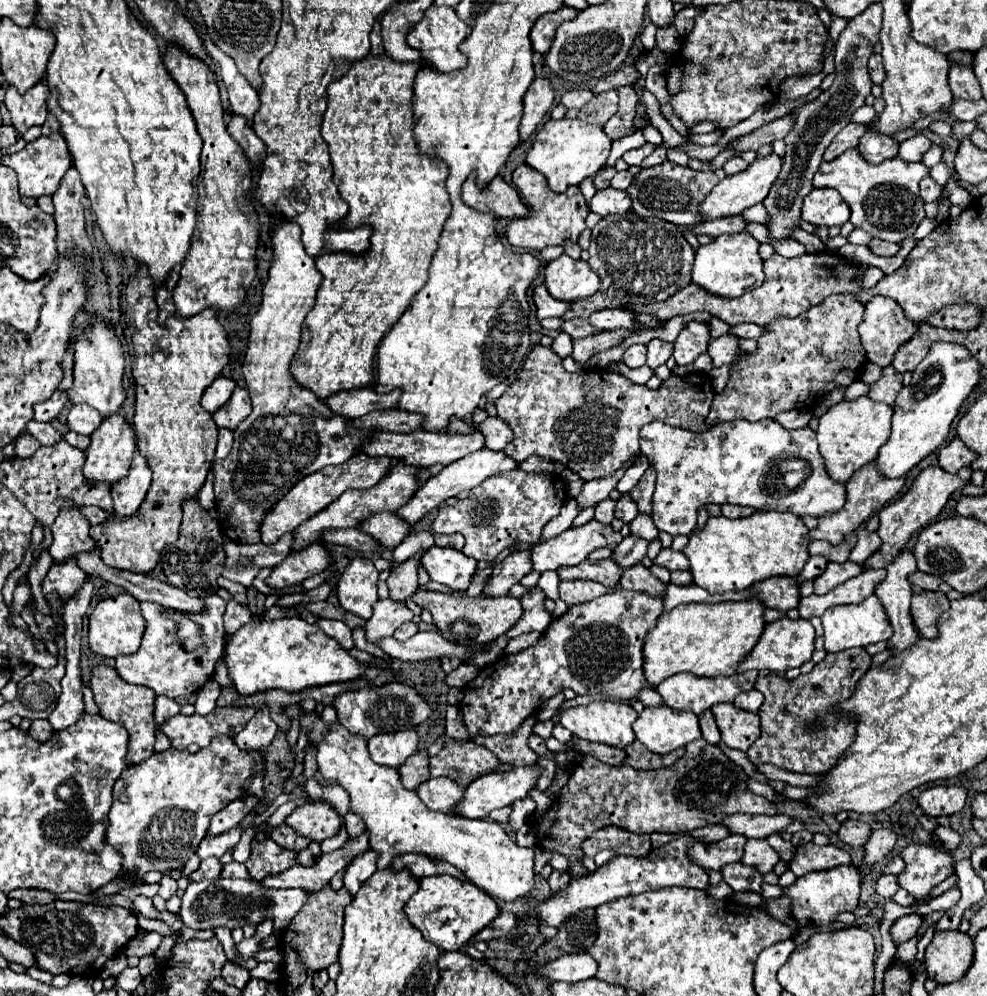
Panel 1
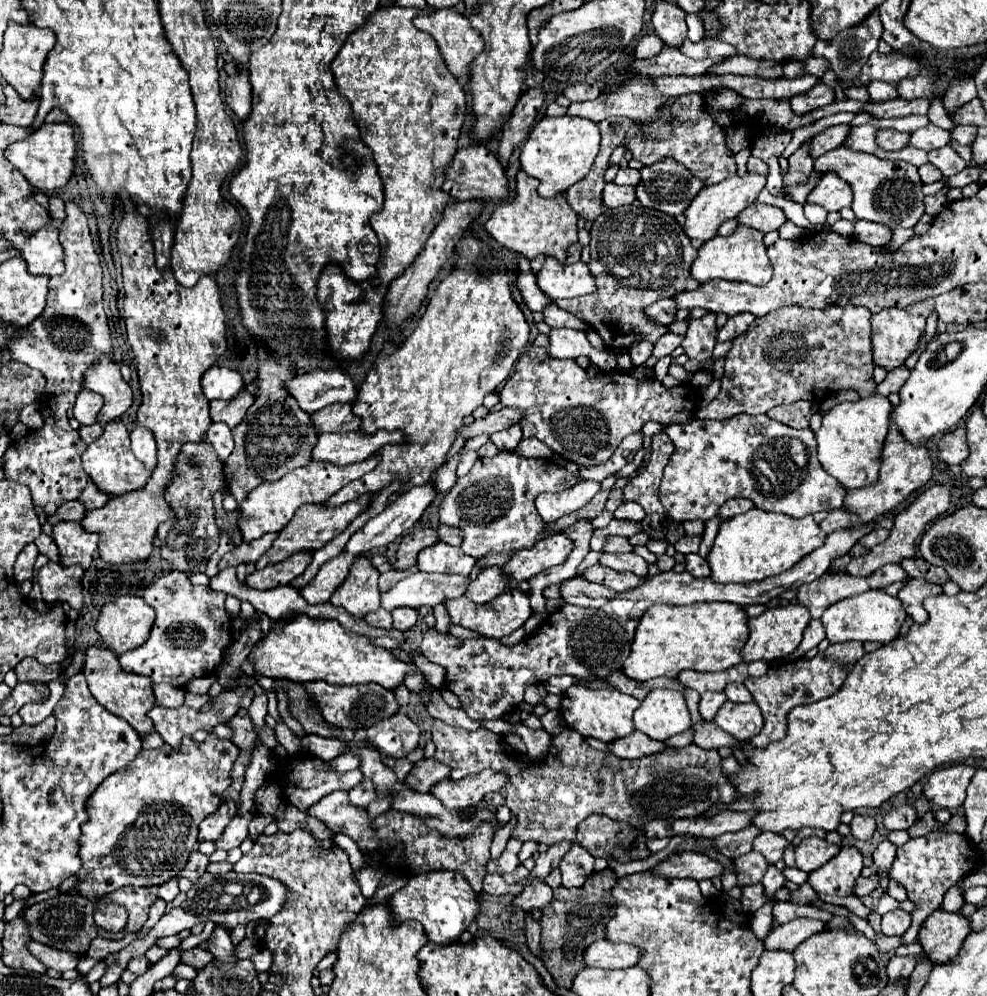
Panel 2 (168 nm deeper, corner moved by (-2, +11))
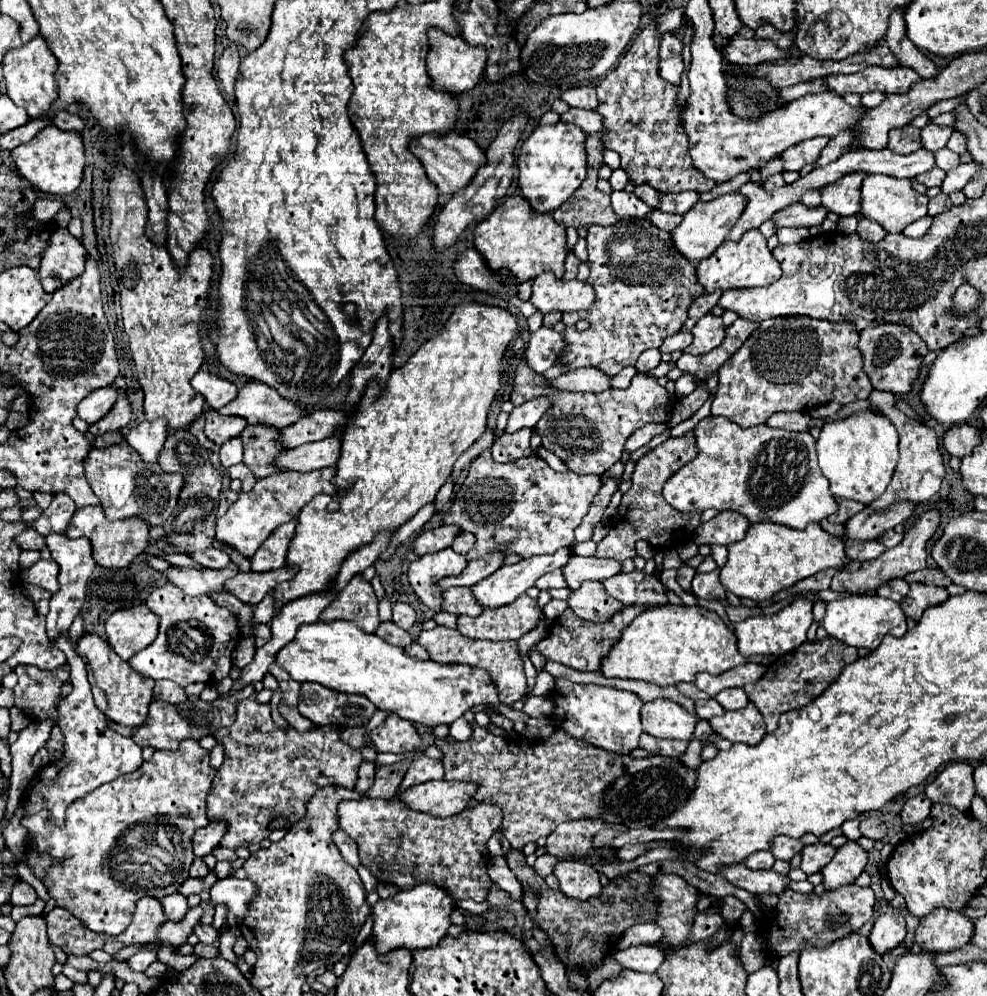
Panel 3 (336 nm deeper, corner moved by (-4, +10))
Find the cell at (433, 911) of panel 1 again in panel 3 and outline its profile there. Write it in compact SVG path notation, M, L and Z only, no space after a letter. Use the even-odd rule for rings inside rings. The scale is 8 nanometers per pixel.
M421 884L411 890L401 890L393 898L379 900L371 908L373 916L373 932L371 938L375 940L375 950L379 954L387 954L395 948L431 948L441 938L447 936L447 928L451 926L449 914L453 910L453 900L447 892L443 892L435 884Z

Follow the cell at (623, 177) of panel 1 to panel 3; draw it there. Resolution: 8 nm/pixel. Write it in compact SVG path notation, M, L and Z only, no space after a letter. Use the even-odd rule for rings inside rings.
M647 184L637 186L633 194L635 194L637 198L641 198L643 202L647 202L651 208L657 208L657 206L659 206L659 194L657 194L651 186L647 186Z

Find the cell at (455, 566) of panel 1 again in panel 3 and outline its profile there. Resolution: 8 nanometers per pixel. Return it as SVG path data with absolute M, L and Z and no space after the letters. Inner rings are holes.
M445 548L443 552L435 552L435 554L417 558L409 566L407 578L415 594L419 596L419 600L429 608L439 610L439 604L437 604L437 594L441 592L437 586L439 578L457 576L465 570L465 566L467 566L465 556L453 552L451 548Z

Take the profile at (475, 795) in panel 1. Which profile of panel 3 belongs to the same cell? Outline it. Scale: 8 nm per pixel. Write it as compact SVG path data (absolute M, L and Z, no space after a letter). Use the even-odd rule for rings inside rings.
M431 780L419 786L411 786L411 790L401 792L401 800L407 808L445 818L459 814L467 808L469 800L475 794L475 786L471 782L445 782L445 780Z

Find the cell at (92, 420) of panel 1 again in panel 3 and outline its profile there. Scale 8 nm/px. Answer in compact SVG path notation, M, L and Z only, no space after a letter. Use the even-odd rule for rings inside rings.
M113 386L101 388L91 392L81 404L79 404L79 418L83 418L87 424L93 424L101 420L117 402L117 390Z

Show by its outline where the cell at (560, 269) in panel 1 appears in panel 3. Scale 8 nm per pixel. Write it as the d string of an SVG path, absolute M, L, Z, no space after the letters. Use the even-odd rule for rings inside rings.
M543 272L533 280L531 304L541 312L581 312L589 310L595 292L587 282L557 280L551 272Z

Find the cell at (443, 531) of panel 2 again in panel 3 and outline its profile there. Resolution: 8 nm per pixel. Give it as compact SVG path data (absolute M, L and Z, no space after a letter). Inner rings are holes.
M461 532L455 542L453 542L453 550L459 552L459 554L467 554L471 550L471 546L475 546L475 536L473 534L467 534L467 532Z

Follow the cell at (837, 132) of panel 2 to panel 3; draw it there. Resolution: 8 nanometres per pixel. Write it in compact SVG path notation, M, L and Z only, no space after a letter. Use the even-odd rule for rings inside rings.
M811 138L807 142L799 142L787 148L781 154L783 172L799 172L805 164L813 164L827 144L829 144L829 138Z

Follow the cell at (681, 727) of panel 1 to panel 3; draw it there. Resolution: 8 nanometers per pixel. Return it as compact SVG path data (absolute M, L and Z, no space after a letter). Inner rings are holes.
M657 698L643 704L641 722L643 722L643 732L655 738L691 740L697 718L677 702L667 698Z

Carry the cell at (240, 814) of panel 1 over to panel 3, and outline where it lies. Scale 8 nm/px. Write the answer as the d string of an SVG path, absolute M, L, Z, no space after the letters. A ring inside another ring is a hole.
M211 822L207 824L205 828L199 828L195 834L193 834L193 854L197 858L203 858L207 854L211 854L211 850L215 846L219 846L223 834L227 832L227 826L225 822Z

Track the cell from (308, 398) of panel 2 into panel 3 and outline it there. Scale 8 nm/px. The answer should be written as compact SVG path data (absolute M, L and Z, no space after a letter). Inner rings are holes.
M247 382L235 400L217 410L225 416L245 418L247 424L265 424L265 426L291 426L299 420L299 406L279 398L279 394L263 382Z

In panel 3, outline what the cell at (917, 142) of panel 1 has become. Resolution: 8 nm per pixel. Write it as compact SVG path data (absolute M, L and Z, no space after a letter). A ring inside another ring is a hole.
M927 124L923 130L921 130L921 138L923 138L923 148L925 150L931 150L931 152L937 152L941 150L947 140L951 138L953 134L953 128L951 126L937 126L937 124Z

